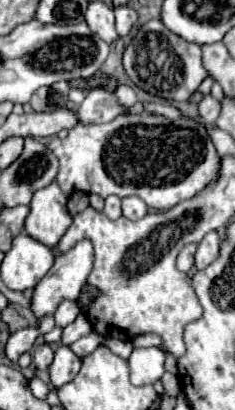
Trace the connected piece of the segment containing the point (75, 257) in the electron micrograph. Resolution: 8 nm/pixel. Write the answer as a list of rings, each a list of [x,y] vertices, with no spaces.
[[[87,239],[79,241],[69,253],[57,255],[57,257],[55,257],[55,265],[53,265],[53,267],[49,269],[49,273],[35,285],[33,295],[31,295],[31,299],[29,299],[29,309],[33,311],[35,319],[41,321],[45,315],[53,315],[63,299],[75,301],[75,299],[79,297],[81,285],[83,285],[83,281],[87,279],[87,275],[91,273],[91,269],[93,269],[93,245],[91,245],[91,241],[87,241]]]

